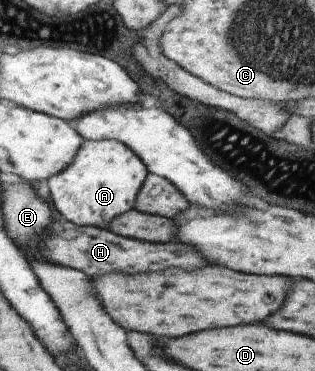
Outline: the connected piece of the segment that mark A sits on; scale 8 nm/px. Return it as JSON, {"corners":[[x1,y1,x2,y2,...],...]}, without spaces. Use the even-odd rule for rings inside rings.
{"corners":[[86,139,72,166,50,178,48,186,53,203,63,219,78,226,107,229,116,216,137,210,138,196,149,174,147,163,123,142]]}

